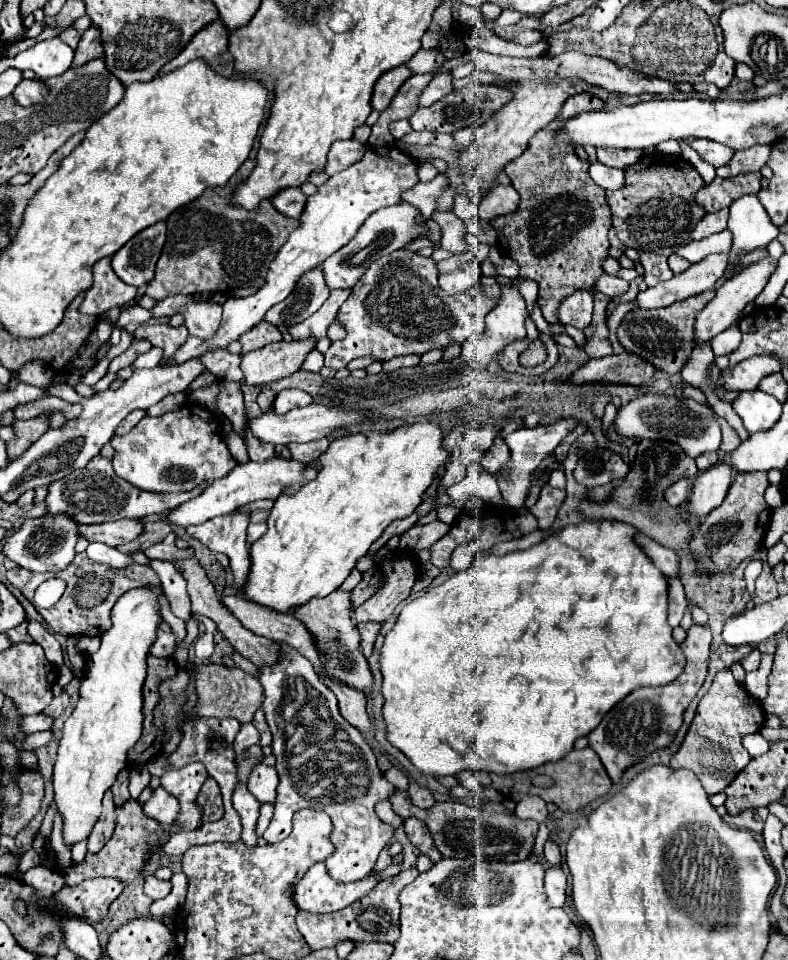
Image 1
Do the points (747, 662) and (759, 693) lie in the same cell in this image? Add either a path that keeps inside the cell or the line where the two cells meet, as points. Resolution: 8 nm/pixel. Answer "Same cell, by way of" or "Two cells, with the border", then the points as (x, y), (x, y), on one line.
Two cells, with the border (746, 673), (754, 672), (759, 668), (761, 664), (762, 653)

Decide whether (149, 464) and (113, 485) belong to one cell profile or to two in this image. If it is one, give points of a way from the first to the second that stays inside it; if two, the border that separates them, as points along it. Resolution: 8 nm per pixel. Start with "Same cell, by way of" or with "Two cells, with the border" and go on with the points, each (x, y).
Two cells, with the border (111, 456), (115, 474), (119, 478), (123, 478), (124, 481), (129, 482), (129, 484), (144, 491), (158, 493), (186, 492), (193, 490), (201, 482)

